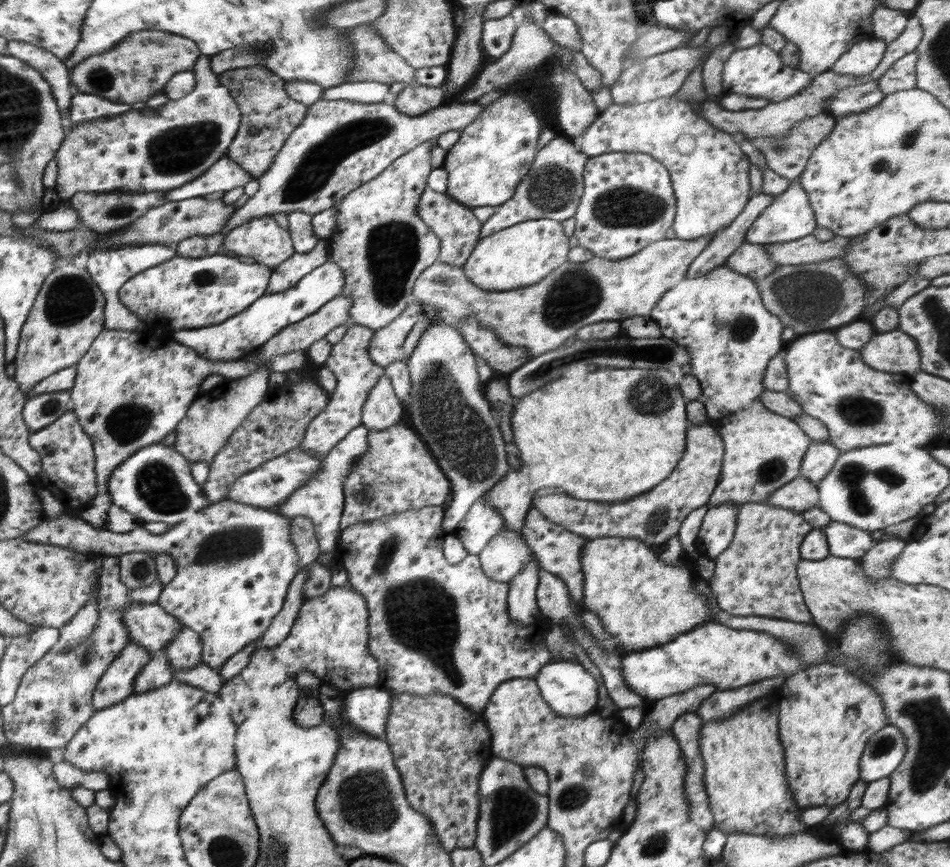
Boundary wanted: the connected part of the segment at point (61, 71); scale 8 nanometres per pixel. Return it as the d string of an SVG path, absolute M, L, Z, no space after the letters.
M10 41L7 55L20 58L28 66L35 67L40 75L51 84L52 91L59 101L60 110L66 115L69 114L71 98L79 90L73 85L70 71L62 60L49 51L19 41Z

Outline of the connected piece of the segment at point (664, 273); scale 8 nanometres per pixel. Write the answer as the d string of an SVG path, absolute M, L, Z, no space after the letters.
M718 232L694 240L664 238L623 259L608 260L593 255L586 262L567 260L536 284L500 292L480 290L466 278L462 268L436 260L416 279L413 300L422 303L427 309L439 309L449 318L461 321L476 319L483 327L494 331L503 343L525 348L530 357L540 356L562 346L582 327L602 321L623 321L636 316L650 315L654 305L664 296L664 293L685 277L690 263L708 246L709 240L712 240L716 233Z

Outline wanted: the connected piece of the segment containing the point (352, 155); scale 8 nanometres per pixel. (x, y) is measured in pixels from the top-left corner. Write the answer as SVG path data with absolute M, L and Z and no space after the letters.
M320 99L307 106L304 120L285 140L268 170L258 178L259 189L226 221L226 232L251 218L277 212L307 212L314 216L333 207L343 196L372 180L400 156L445 132L462 130L484 107L474 102L447 102L424 114L402 114L392 100L361 103Z

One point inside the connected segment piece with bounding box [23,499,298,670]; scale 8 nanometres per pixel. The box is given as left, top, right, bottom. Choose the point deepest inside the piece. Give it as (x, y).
(235, 562)

